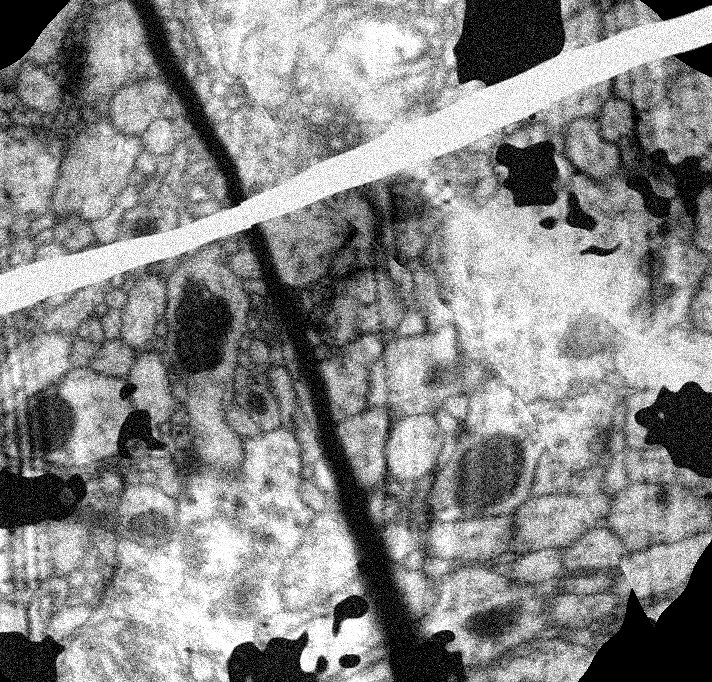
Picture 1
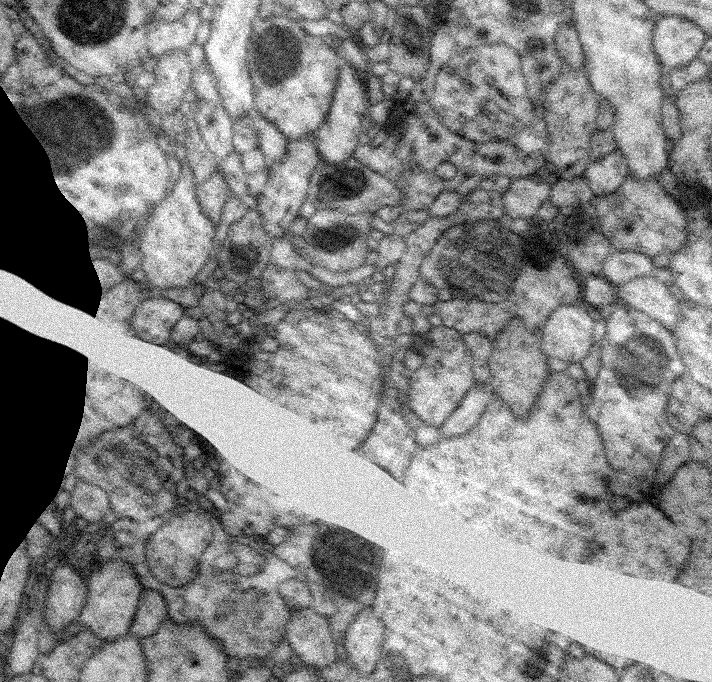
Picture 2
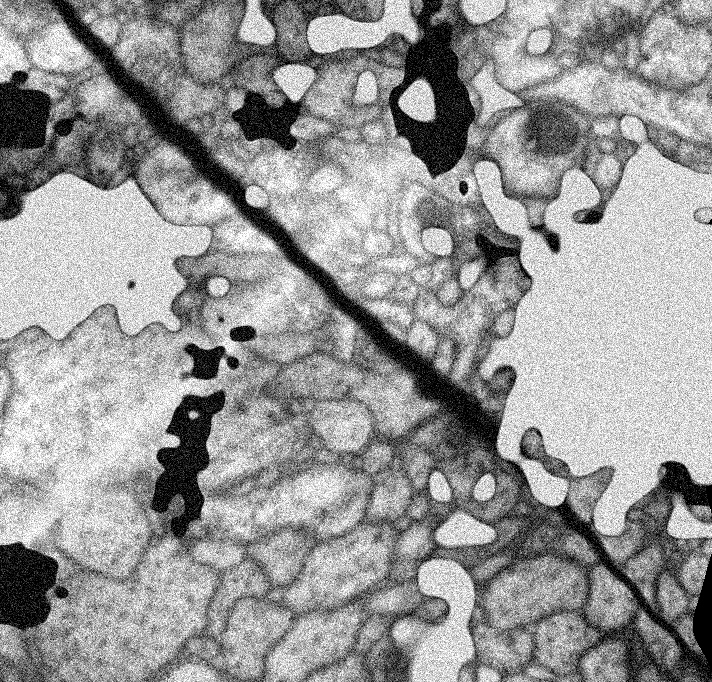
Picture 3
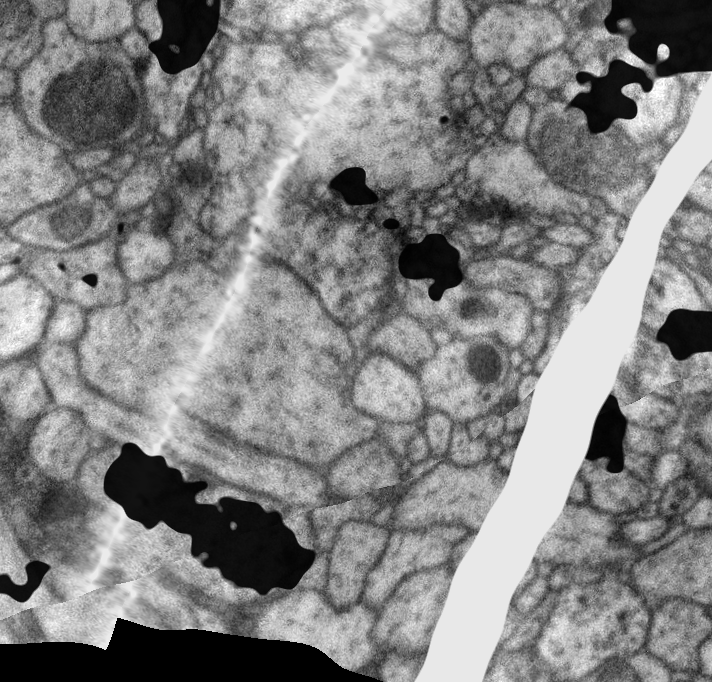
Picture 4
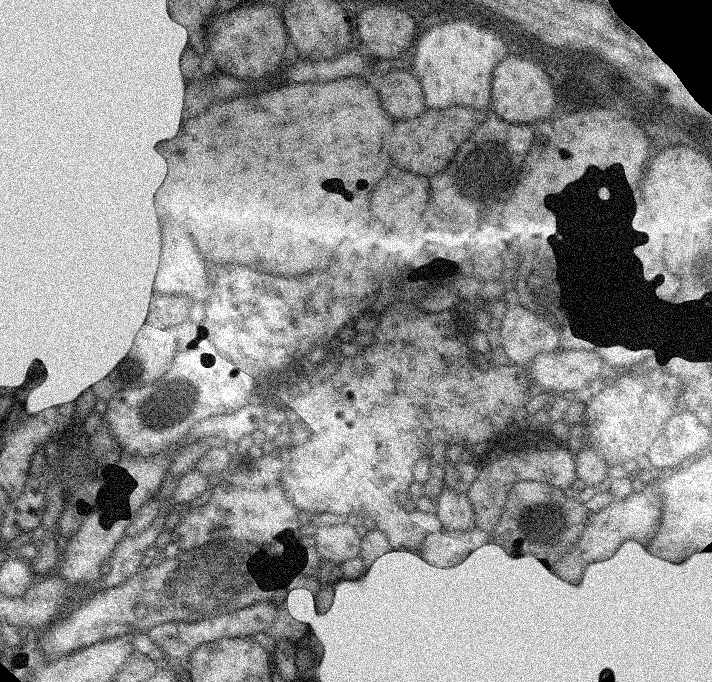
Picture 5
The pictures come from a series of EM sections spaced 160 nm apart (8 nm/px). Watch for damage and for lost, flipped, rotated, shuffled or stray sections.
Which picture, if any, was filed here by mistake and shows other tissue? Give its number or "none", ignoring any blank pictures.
none

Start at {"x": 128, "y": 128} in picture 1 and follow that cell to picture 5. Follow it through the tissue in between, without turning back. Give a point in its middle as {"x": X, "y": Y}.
{"x": 445, "y": 552}

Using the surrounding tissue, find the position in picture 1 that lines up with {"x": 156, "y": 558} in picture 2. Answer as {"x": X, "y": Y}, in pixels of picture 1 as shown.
{"x": 262, "y": 35}

